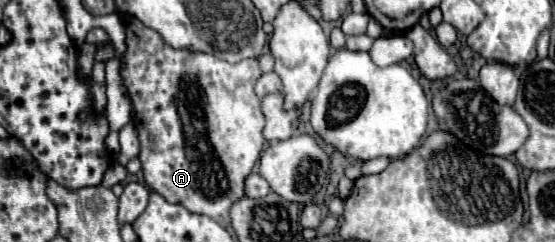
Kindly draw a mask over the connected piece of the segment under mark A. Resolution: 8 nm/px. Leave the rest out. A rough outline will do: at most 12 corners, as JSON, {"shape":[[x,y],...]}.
{"shape":[[130,17],[146,183],[218,225],[260,159],[258,59]]}

